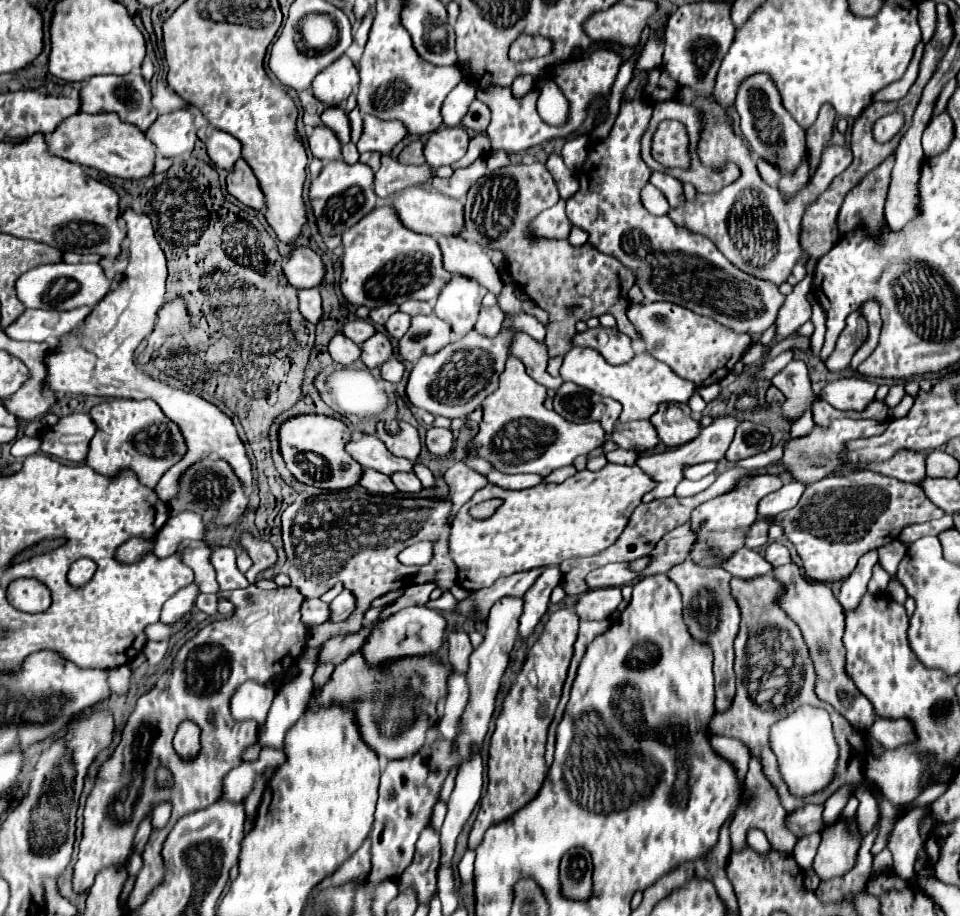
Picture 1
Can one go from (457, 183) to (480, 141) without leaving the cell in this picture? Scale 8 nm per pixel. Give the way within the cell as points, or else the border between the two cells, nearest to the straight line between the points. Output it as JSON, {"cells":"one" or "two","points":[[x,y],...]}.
{"cells":"two","points":[[453,170],[457,170],[458,168],[467,168],[468,166],[470,166],[470,164],[473,164],[478,158],[485,157]]}

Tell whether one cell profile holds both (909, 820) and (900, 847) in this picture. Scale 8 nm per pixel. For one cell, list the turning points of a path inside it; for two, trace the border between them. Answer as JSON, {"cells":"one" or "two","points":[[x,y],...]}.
{"cells":"one","points":[[911,834]]}

